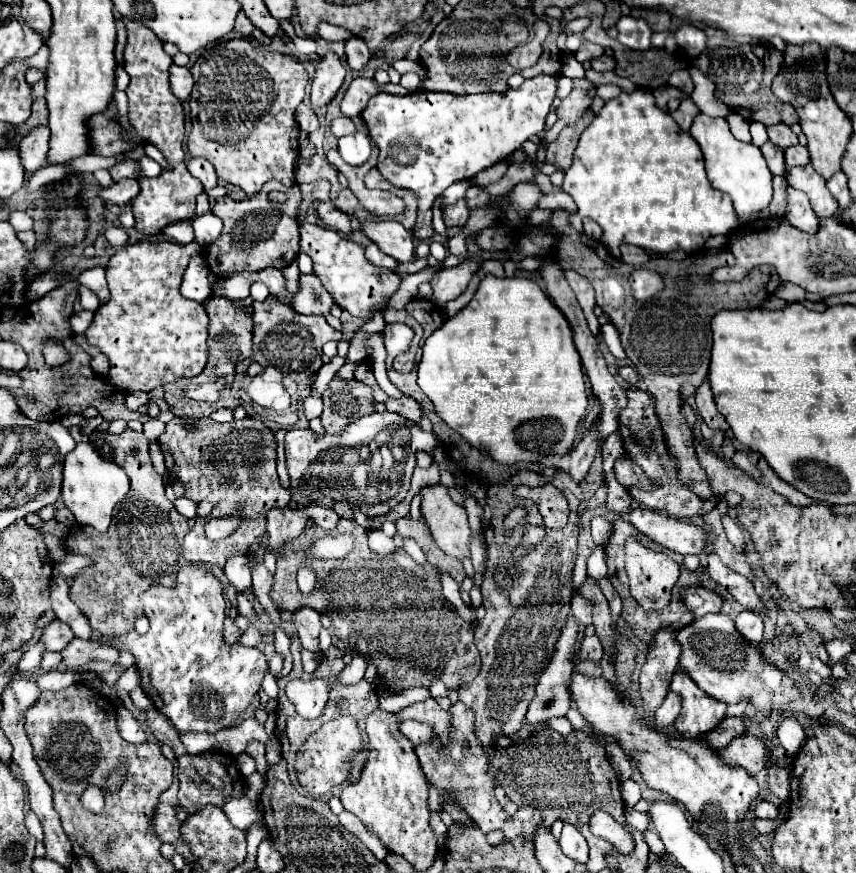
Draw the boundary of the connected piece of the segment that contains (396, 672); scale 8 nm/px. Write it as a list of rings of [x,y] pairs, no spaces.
[[[307,523],[296,540],[273,551],[277,557],[277,571],[269,597],[277,611],[311,607],[329,617],[337,637],[347,647],[367,653],[377,665],[379,677],[393,687],[395,693],[403,693],[413,685],[429,687],[435,679],[441,679],[447,689],[459,689],[461,683],[477,677],[481,657],[473,645],[473,627],[457,615],[455,607],[441,593],[441,583],[433,565],[415,563],[405,549],[397,549],[387,557],[333,561],[327,575],[317,575],[317,587],[307,595],[301,593],[297,589],[298,566],[305,561],[311,543],[323,536],[320,526]]]

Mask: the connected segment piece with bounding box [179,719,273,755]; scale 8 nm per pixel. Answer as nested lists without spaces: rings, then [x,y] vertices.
[[[245,719],[235,727],[227,727],[217,733],[185,733],[179,737],[189,753],[225,751],[231,755],[241,755],[251,741],[267,745],[273,735],[267,733],[265,725],[261,725],[257,719]]]

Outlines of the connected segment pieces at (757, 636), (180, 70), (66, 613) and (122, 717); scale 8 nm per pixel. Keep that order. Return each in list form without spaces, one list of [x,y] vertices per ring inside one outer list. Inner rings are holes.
[[[745,609],[735,617],[735,627],[751,643],[759,643],[763,637],[763,619],[751,609]]]
[[[171,65],[169,69],[171,77],[171,91],[181,99],[185,101],[189,95],[191,95],[191,89],[193,89],[193,77],[191,77],[191,71],[187,67],[179,67],[179,65]]]
[[[53,577],[53,581],[51,581],[51,607],[55,611],[55,617],[73,629],[75,637],[81,637],[87,641],[101,639],[101,635],[89,627],[83,613],[79,613],[75,603],[69,599],[69,585],[67,585],[65,577]]]
[[[125,705],[117,707],[117,729],[129,743],[145,743],[147,741],[143,725],[131,715],[131,711]]]

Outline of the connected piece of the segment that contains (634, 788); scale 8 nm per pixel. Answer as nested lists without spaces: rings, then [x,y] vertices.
[[[632,779],[621,783],[621,796],[627,809],[634,807],[637,801],[642,798],[639,785]]]

